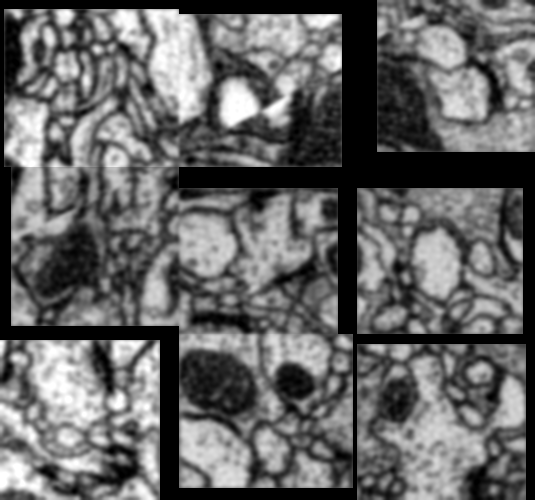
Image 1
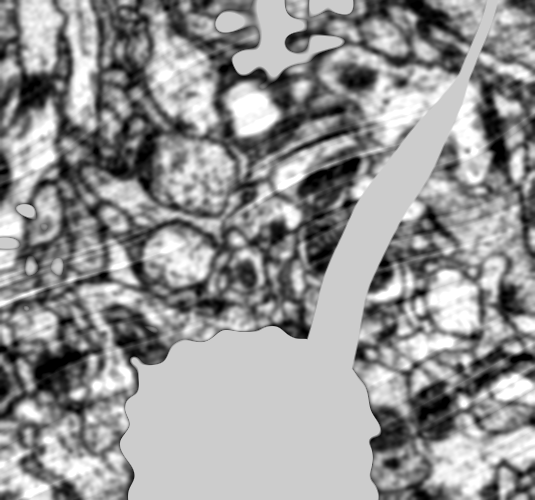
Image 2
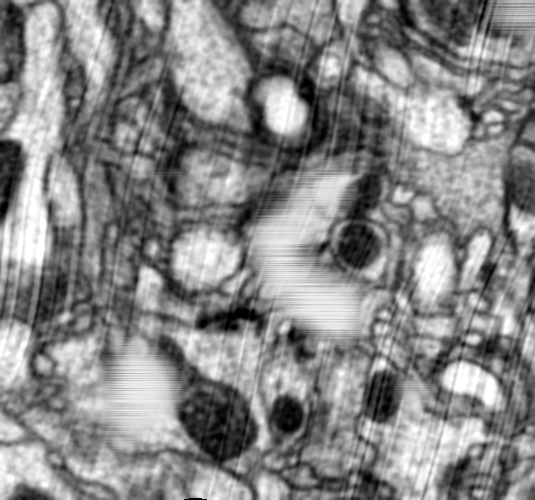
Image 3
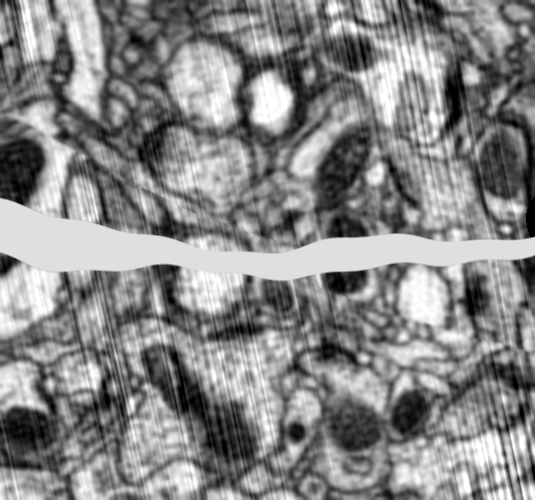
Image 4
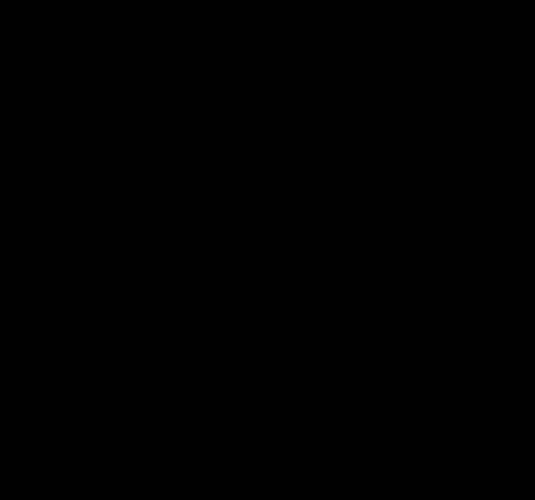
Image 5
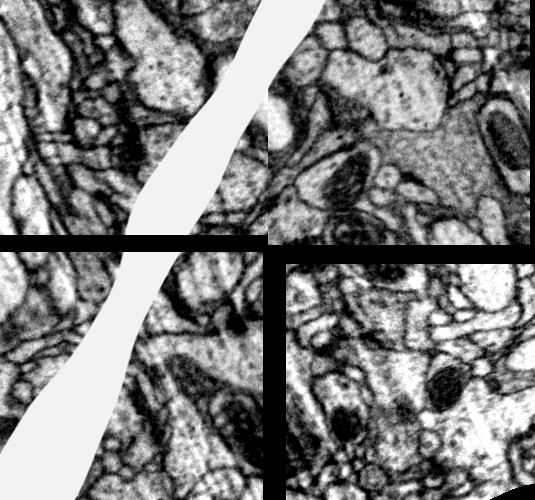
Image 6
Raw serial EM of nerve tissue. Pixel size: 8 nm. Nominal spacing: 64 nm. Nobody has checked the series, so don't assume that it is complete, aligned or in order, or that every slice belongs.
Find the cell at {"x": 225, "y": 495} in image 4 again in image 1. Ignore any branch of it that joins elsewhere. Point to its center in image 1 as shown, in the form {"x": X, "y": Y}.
{"x": 209, "y": 444}

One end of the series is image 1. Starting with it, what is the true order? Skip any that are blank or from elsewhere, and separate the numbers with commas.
1, 3, 6, 2, 4

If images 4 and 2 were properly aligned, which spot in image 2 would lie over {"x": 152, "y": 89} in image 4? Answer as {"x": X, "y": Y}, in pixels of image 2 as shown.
{"x": 138, "y": 91}

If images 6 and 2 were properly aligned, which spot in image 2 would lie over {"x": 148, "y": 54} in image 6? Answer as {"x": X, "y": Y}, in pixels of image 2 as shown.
{"x": 159, "y": 43}

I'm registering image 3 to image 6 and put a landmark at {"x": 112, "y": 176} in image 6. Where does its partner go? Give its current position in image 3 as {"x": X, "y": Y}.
{"x": 149, "y": 191}

